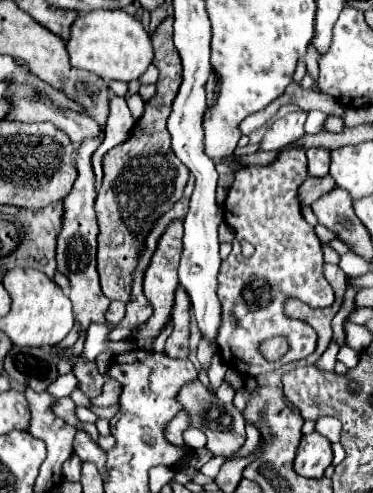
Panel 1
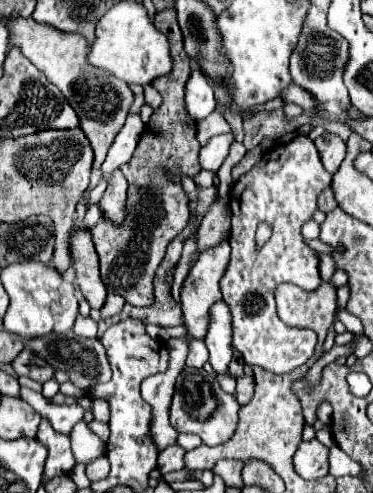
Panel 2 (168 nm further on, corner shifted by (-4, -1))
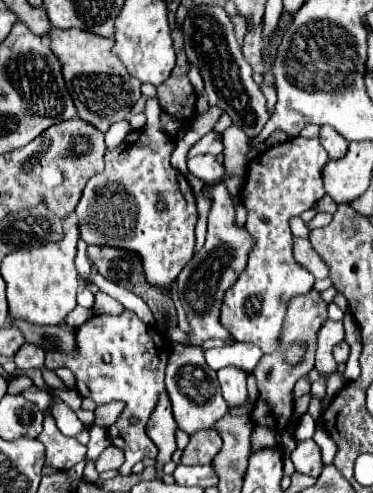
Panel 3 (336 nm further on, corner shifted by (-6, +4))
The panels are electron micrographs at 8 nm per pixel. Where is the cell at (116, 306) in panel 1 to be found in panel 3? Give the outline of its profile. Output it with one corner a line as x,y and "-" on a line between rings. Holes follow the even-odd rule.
98,291
98,293
96,293
96,301
94,301
92,311
94,311
96,315
102,315
102,313
108,313
108,315
118,315
120,311
124,311
124,307
122,307
116,299
112,299
110,295
106,295
106,293

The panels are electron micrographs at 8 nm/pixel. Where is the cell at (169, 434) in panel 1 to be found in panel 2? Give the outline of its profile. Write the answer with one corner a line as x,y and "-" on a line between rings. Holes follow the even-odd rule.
176,442
168,448
164,448
158,456
158,470
162,474
166,472
178,472
178,470
184,470
184,454
186,450
180,448

